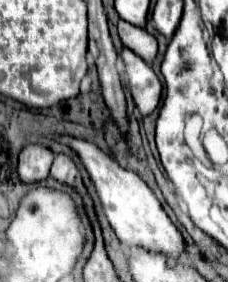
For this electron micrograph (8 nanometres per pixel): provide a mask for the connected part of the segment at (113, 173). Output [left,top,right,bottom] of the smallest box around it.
[60,136,186,266]

